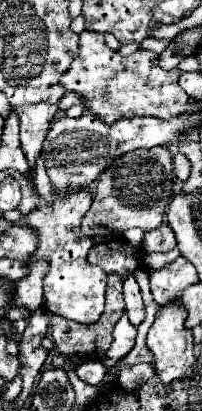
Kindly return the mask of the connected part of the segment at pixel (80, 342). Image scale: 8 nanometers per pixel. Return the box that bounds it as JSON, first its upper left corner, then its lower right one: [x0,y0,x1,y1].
[51,274,125,360]

